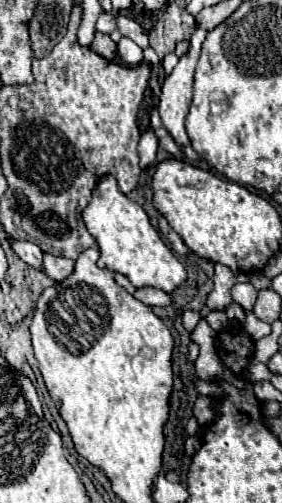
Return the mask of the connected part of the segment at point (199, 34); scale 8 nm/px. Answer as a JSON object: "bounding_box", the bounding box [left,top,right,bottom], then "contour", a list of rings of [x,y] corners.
{"bounding_box":[159,27,207,145],"contour":[[[197,27],[189,39],[189,51],[179,59],[175,69],[165,77],[161,85],[159,113],[165,129],[177,141],[177,145],[189,145],[189,137],[185,133],[185,117],[191,105],[193,93],[193,73],[199,59],[199,49],[207,31]]]}

